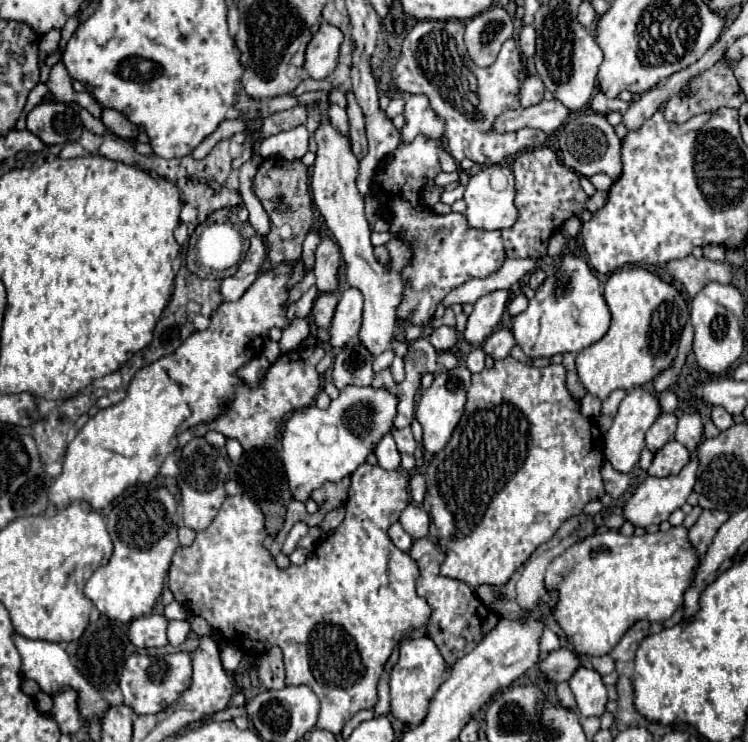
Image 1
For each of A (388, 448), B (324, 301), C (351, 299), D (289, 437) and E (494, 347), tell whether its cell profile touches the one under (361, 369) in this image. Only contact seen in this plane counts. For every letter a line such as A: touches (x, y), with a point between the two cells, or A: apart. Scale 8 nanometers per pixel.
A: apart
B: apart
C: touches (346, 344)
D: touches (354, 385)
E: apart

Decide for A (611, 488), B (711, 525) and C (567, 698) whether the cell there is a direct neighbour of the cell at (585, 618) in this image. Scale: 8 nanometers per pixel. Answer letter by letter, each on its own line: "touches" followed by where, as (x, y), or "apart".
A: apart
B: touches (693, 545)
C: apart

